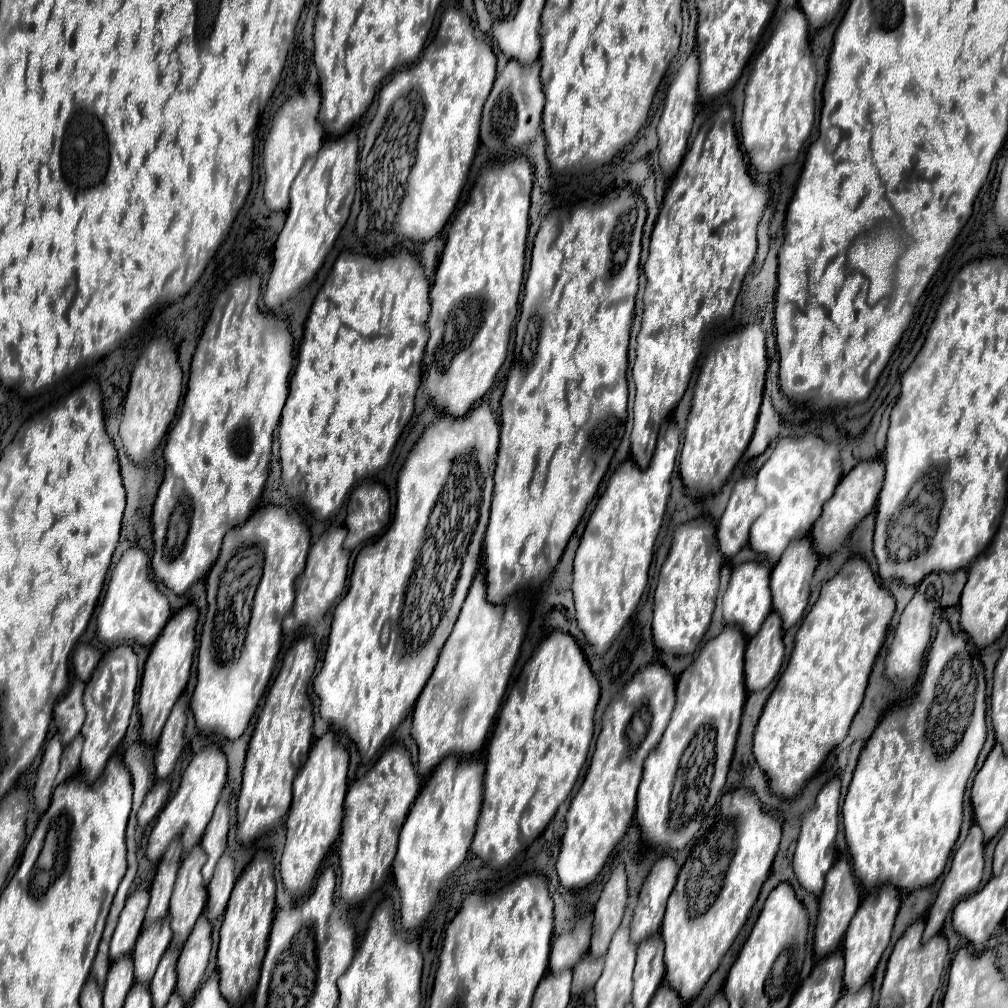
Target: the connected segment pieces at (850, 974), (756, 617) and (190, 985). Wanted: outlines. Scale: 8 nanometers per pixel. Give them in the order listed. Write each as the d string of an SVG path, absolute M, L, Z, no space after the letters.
M882 886L880 890L872 892L864 898L858 912L854 914L848 932L844 936L844 958L846 958L846 970L844 970L844 986L848 992L858 992L876 972L876 966L882 958L882 952L890 944L894 918L900 908L898 890L892 886Z
M744 562L734 568L728 588L724 592L724 620L730 626L738 626L746 636L754 636L760 630L760 624L772 612L770 598L770 566L766 562Z
M202 914L190 934L190 938L184 944L184 950L178 958L178 984L176 992L182 996L184 1002L190 1002L200 988L202 976L208 966L212 938L210 938L212 926L208 918Z

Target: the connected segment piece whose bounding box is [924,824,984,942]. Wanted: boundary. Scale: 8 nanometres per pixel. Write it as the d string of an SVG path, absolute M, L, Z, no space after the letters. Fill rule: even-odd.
M972 824L968 838L964 840L964 844L956 850L954 858L952 858L952 866L950 872L946 874L942 888L938 892L936 902L932 904L930 912L928 912L928 920L926 920L926 930L924 930L924 942L928 942L932 936L936 936L942 930L944 918L948 916L948 912L956 906L956 902L964 896L970 896L976 892L980 880L982 880L982 868L984 868L984 840L982 840L982 830L978 824Z

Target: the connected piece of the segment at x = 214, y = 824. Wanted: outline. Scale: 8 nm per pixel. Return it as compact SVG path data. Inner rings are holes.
M230 786L224 788L224 794L216 806L216 812L202 836L202 842L200 846L204 848L208 860L202 868L202 876L204 876L204 886L210 882L212 874L214 874L214 868L216 868L216 862L220 860L220 856L224 854L226 850L226 834L228 834L228 798L230 798Z

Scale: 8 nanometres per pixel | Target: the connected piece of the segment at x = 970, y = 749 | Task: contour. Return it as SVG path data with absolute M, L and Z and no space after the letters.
M948 622L938 626L938 634L928 654L928 666L910 706L884 714L878 728L866 742L854 778L850 782L842 818L854 874L862 886L894 884L900 890L916 890L934 884L946 868L948 856L958 840L962 824L962 800L966 782L978 762L986 742L986 680L976 652L970 650L968 636L950 632Z

